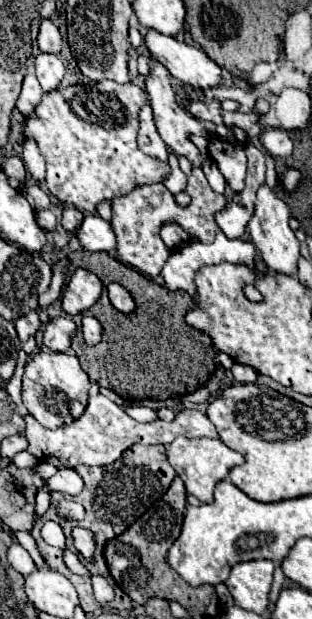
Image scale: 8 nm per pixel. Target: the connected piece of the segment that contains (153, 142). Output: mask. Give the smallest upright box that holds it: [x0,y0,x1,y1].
[137,104,169,162]

